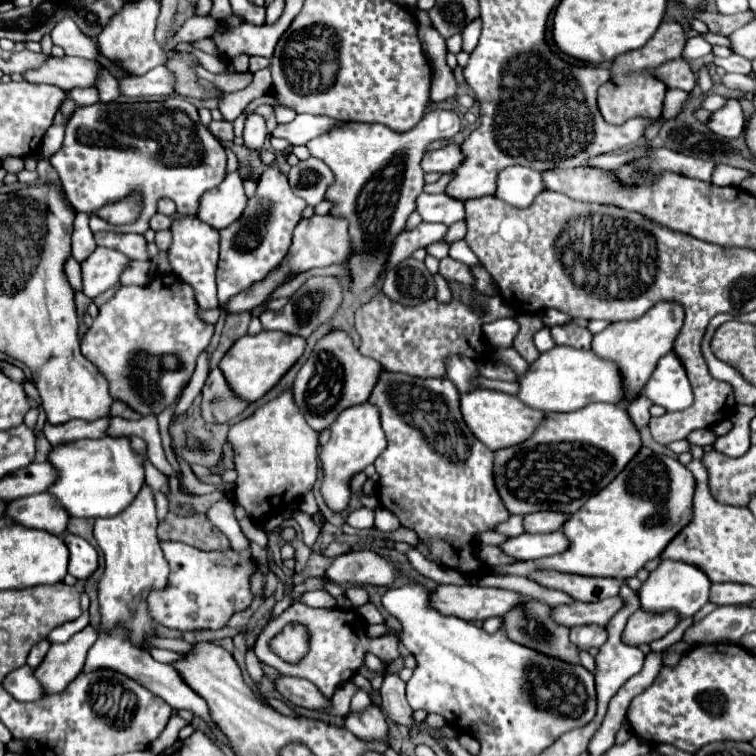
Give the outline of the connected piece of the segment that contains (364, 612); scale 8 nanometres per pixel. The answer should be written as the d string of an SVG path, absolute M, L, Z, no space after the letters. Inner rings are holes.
M366 602L366 604L360 606L356 612L360 614L360 618L362 618L366 624L382 624L382 622L384 622L382 614L378 612L378 608L376 608L372 602Z

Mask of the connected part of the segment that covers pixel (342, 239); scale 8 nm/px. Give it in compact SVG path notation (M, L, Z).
M330 214L304 218L298 224L298 228L294 230L292 246L290 246L290 252L286 258L286 268L294 268L296 272L306 272L312 268L344 264L352 254L350 242L352 242L352 238L348 234L348 220L344 220L340 216L330 216Z

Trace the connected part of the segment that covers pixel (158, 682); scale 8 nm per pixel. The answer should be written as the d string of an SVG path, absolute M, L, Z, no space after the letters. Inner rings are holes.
M110 632L110 636L98 636L98 640L94 642L94 646L88 652L86 664L82 672L94 672L94 670L112 670L112 672L120 672L124 676L128 676L130 680L138 682L140 686L144 686L146 690L154 692L156 696L160 696L164 702L168 702L174 710L192 710L196 716L200 716L202 720L206 720L210 724L210 728L214 730L214 734L228 744L226 736L222 736L222 732L218 732L218 728L214 728L210 714L206 712L206 702L192 690L188 688L188 684L182 680L182 676L178 674L178 670L174 670L172 664L160 664L156 662L150 652L142 652L142 648L134 648L134 644L126 642L126 632Z

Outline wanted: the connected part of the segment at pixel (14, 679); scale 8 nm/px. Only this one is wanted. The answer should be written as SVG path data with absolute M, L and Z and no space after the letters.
M22 666L14 672L10 672L2 686L18 702L32 702L32 700L40 700L44 696L44 688L36 680L34 670L30 666Z

